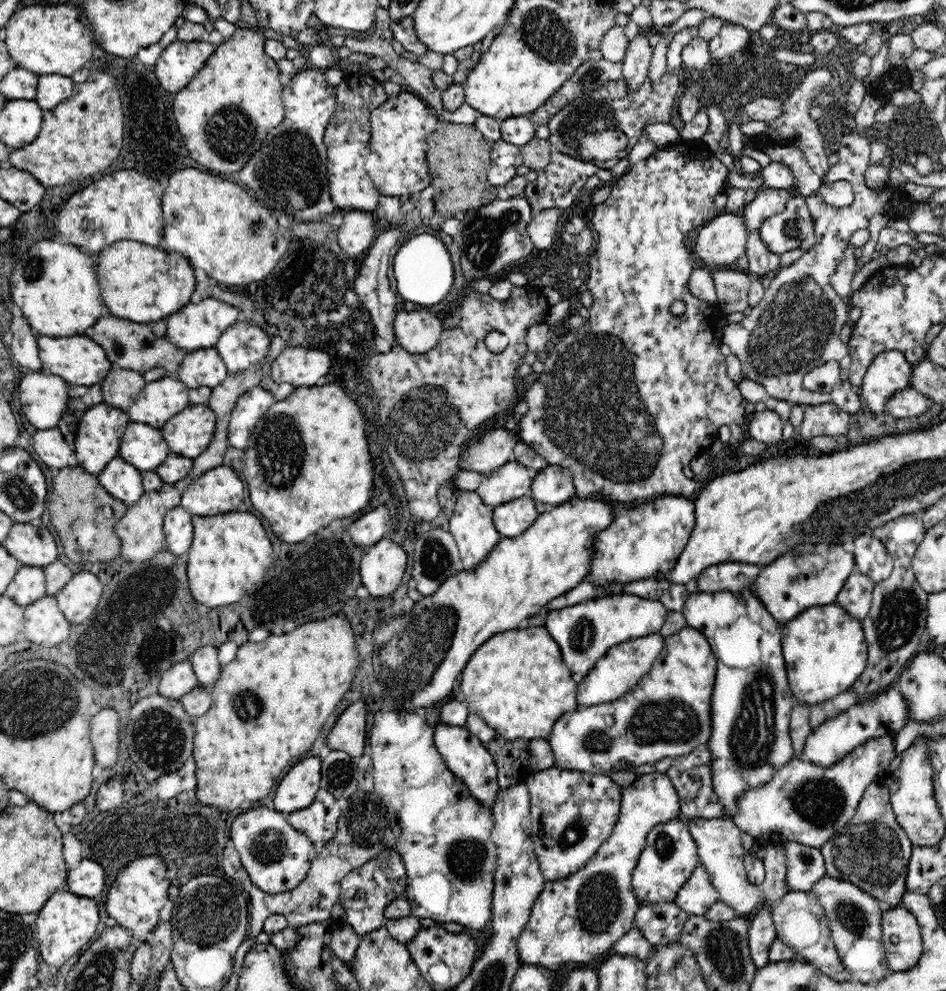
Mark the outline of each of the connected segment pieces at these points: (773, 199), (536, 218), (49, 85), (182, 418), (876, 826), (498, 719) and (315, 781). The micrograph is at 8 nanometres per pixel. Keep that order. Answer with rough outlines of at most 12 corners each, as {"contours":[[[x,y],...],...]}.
{"contours":[[[765,188],[741,214],[749,231],[778,214],[792,196],[788,188]],[[559,208],[533,214],[526,230],[537,250],[558,234]],[[39,76],[36,102],[52,110],[72,96],[73,78]],[[190,405],[161,429],[169,452],[195,459],[216,414]],[[886,785],[820,849],[826,877],[901,904],[913,842]],[[547,628],[501,632],[460,692],[506,740],[548,738],[576,682]],[[319,757],[293,766],[276,788],[274,810],[308,808],[321,787]]]}

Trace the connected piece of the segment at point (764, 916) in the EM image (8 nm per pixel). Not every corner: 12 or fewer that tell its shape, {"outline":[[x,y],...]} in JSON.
{"outline":[[762,900],[748,928],[748,948],[757,968],[767,966],[777,938],[771,906]]}

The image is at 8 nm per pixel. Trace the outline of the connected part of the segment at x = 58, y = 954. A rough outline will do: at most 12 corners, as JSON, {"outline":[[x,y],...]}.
{"outline":[[56,892],[37,913],[42,960],[54,970],[96,936],[98,904]]}

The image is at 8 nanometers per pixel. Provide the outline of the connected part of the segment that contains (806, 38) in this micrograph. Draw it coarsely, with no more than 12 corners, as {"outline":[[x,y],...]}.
{"outline":[[790,3],[781,4],[773,21],[800,40],[800,51],[815,53],[810,46],[807,14]]}

